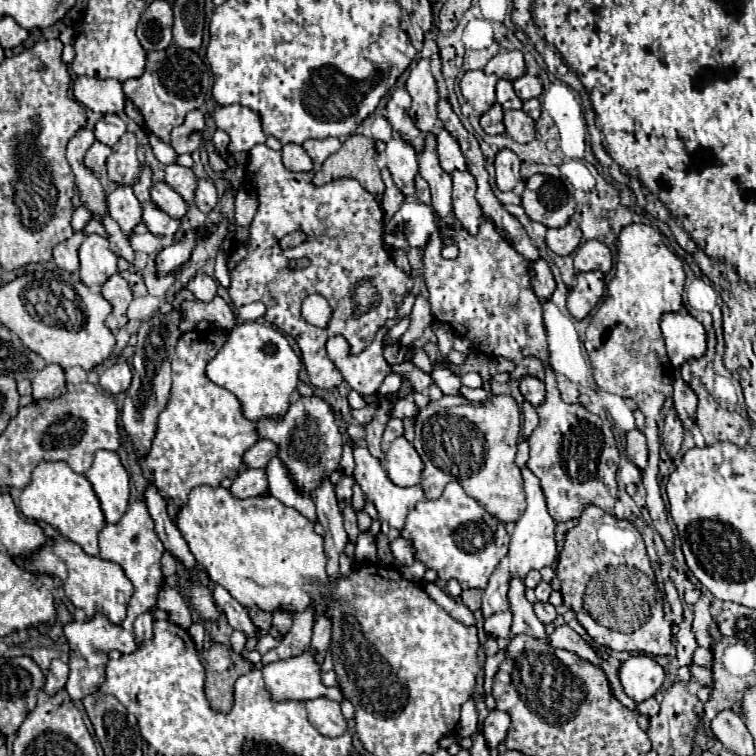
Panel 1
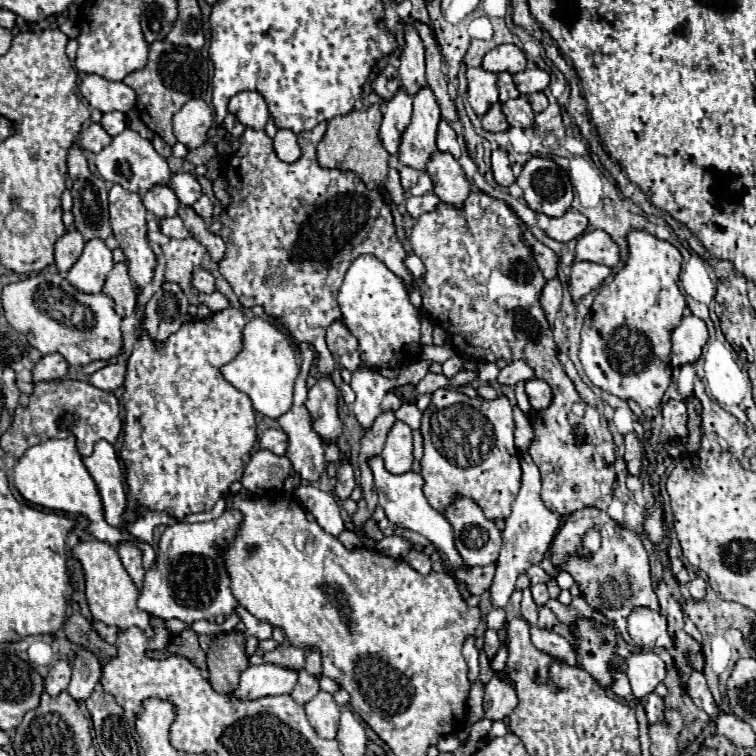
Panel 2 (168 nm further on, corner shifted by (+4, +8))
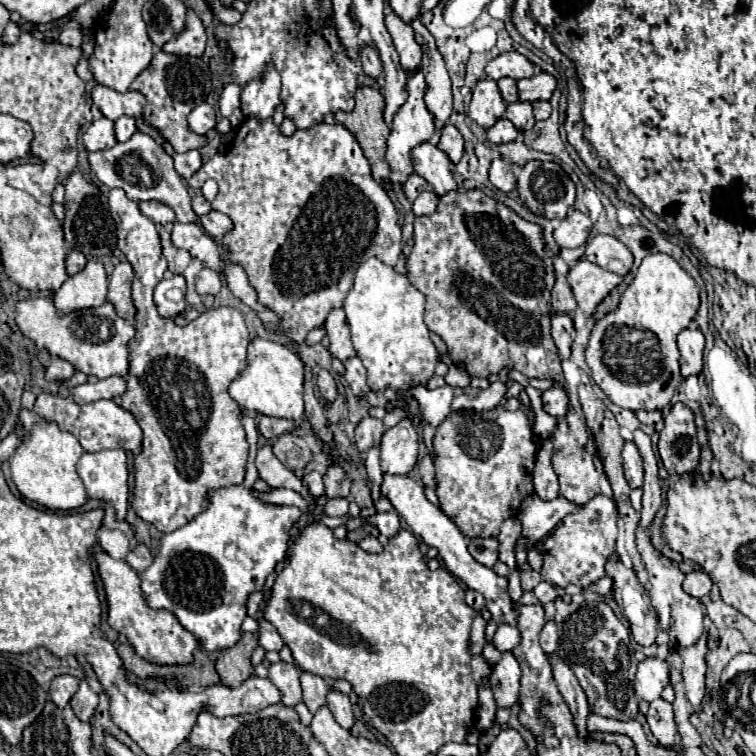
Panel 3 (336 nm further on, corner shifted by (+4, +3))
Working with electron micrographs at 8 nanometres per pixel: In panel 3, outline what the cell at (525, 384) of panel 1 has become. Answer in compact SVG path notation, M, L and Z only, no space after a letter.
M560 385L548 389L542 395L542 401L544 401L544 411L550 413L550 415L564 417L568 413L568 409L570 409L570 397L568 397L566 389L560 387Z

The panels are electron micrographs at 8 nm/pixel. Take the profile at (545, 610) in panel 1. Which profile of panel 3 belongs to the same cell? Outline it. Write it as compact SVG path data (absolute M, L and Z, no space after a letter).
M548 621L540 633L540 647L546 655L554 655L558 647L558 635L556 635L556 623Z

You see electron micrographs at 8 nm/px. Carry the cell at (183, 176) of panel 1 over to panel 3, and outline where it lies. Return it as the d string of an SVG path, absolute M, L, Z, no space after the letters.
M196 193L194 197L192 197L192 209L194 209L194 213L198 215L198 217L202 217L202 215L208 215L210 211L212 211L212 207L210 207L210 203L202 197L202 193Z

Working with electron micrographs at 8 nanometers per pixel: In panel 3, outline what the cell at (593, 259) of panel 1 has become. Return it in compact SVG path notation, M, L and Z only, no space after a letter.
M596 235L586 245L586 257L594 265L622 277L632 269L632 263L634 263L630 249L612 235Z

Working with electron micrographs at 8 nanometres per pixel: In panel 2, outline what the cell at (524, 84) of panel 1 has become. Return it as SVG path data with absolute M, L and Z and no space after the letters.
M534 68L534 70L522 70L522 72L518 72L514 76L514 84L520 90L520 94L524 94L524 96L528 96L532 92L546 90L548 82L550 82L550 76L544 70L538 70L538 68Z

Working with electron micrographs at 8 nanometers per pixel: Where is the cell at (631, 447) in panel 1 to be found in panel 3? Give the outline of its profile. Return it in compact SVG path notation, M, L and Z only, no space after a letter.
M628 441L624 445L622 459L624 459L624 477L626 477L628 485L630 485L630 489L642 487L642 479L644 479L642 459L640 459L640 453L636 451L636 445L632 441Z

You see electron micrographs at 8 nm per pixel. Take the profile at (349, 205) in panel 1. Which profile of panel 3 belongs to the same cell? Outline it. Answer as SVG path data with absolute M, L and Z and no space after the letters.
M246 117L236 131L232 147L210 157L200 171L188 179L188 185L196 189L196 183L204 183L206 179L216 179L218 183L212 209L234 221L234 229L222 239L226 259L246 271L250 285L258 293L258 301L280 317L284 333L298 343L306 339L310 329L324 325L332 309L342 307L352 289L354 273L364 259L374 255L394 267L402 253L396 207L384 187L372 179L368 159L356 137L344 125L316 123L308 129L296 129L286 137L280 133L280 127L274 125L272 117L264 121Z

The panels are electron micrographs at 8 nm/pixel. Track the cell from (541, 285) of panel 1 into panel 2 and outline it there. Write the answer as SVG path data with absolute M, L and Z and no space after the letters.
M558 278L546 280L542 294L540 294L540 304L542 304L550 324L552 324L552 318L556 316L556 312L560 310L560 302L562 302L562 286L560 286Z

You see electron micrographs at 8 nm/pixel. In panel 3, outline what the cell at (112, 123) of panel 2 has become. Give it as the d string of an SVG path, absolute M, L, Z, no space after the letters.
M120 117L116 121L116 139L118 141L128 141L136 133L136 121L132 117Z

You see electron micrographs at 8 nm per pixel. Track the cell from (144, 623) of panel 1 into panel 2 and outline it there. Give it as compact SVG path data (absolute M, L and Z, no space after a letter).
M224 510L216 520L202 524L174 524L168 526L160 538L160 550L156 564L146 572L144 588L138 598L138 608L144 612L164 612L164 620L178 618L182 622L210 620L224 622L234 608L236 598L230 592L230 578L216 552L218 544L226 544L236 536L240 526L240 514Z

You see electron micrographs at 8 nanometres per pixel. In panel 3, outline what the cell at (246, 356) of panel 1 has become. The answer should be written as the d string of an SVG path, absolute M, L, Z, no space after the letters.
M254 339L248 347L248 367L240 373L238 379L230 385L230 395L242 409L256 411L260 415L276 417L276 419L304 419L304 363L302 359L290 351L288 347Z

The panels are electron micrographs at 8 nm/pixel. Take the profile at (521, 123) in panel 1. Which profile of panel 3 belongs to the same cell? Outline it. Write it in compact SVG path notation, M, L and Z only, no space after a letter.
M522 101L510 103L510 105L506 107L504 117L506 117L506 119L510 119L518 131L532 129L532 127L534 127L534 123L536 123L534 113L532 113L532 105L530 105L530 103L522 103Z

